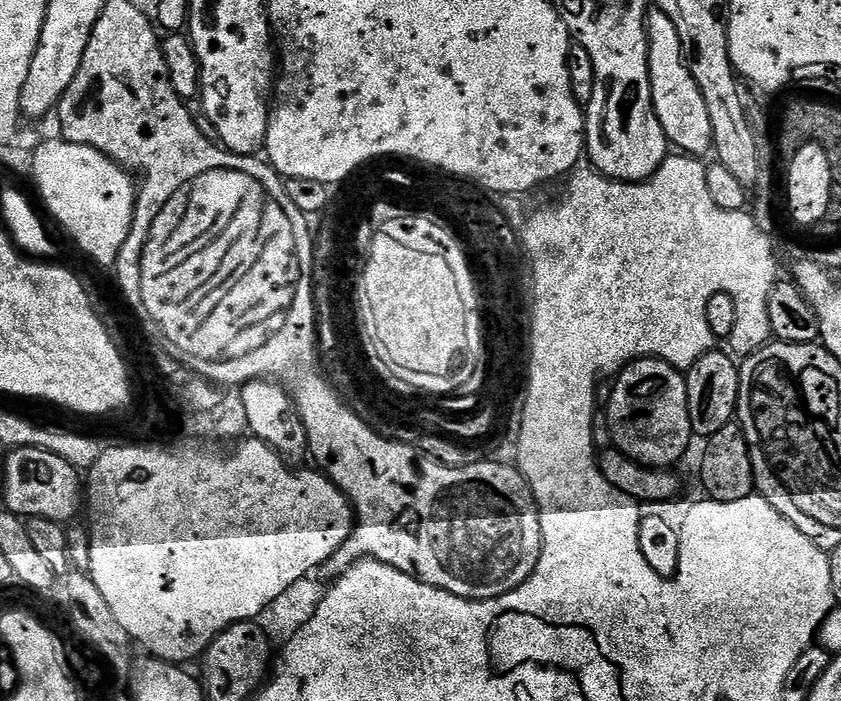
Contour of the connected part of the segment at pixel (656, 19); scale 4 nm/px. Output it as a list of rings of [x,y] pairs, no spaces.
[[[655,6],[649,7],[644,27],[648,29],[648,73],[658,122],[673,149],[689,156],[703,157],[703,152],[713,151],[710,113],[706,110],[706,98],[702,98],[702,90],[698,90],[698,82],[694,82],[694,74],[690,74],[684,61],[678,30],[674,30],[674,22]]]

